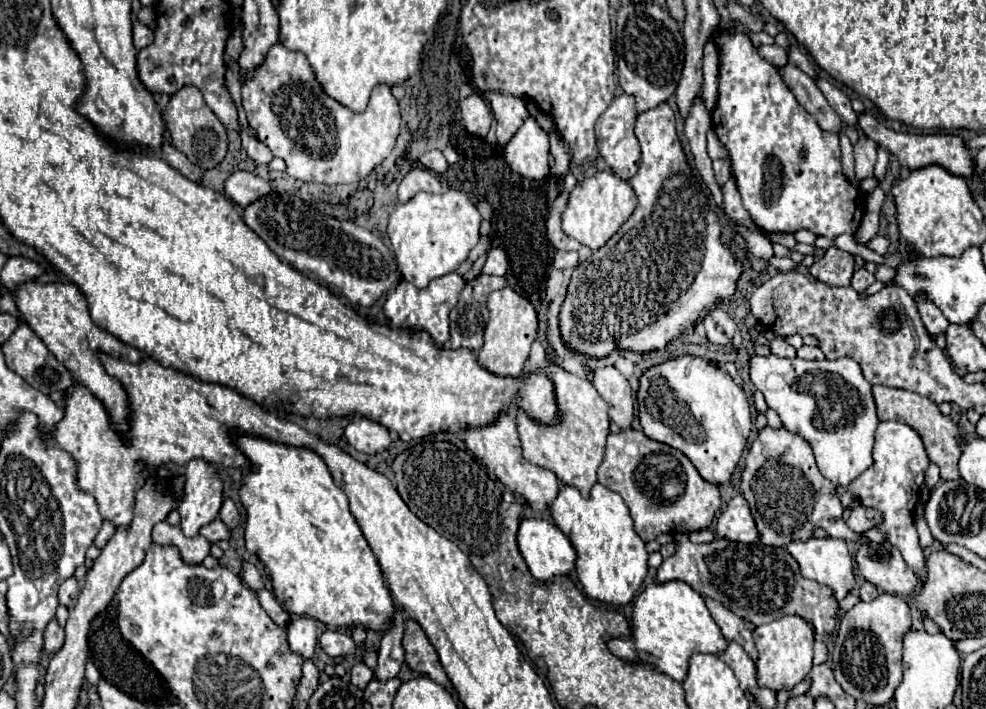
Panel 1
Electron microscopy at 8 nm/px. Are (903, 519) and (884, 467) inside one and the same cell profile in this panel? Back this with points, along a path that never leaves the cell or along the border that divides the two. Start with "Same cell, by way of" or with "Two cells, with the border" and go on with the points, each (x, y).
Same cell, by way of (898, 521), (888, 491)

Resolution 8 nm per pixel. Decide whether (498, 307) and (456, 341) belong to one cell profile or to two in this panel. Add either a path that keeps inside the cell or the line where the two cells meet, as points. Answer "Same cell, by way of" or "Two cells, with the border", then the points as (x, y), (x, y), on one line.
Two cells, with the border (477, 351), (479, 351), (483, 347), (485, 328), (489, 323), (490, 314), (487, 306), (488, 297), (491, 295), (491, 292), (502, 290), (507, 285)

